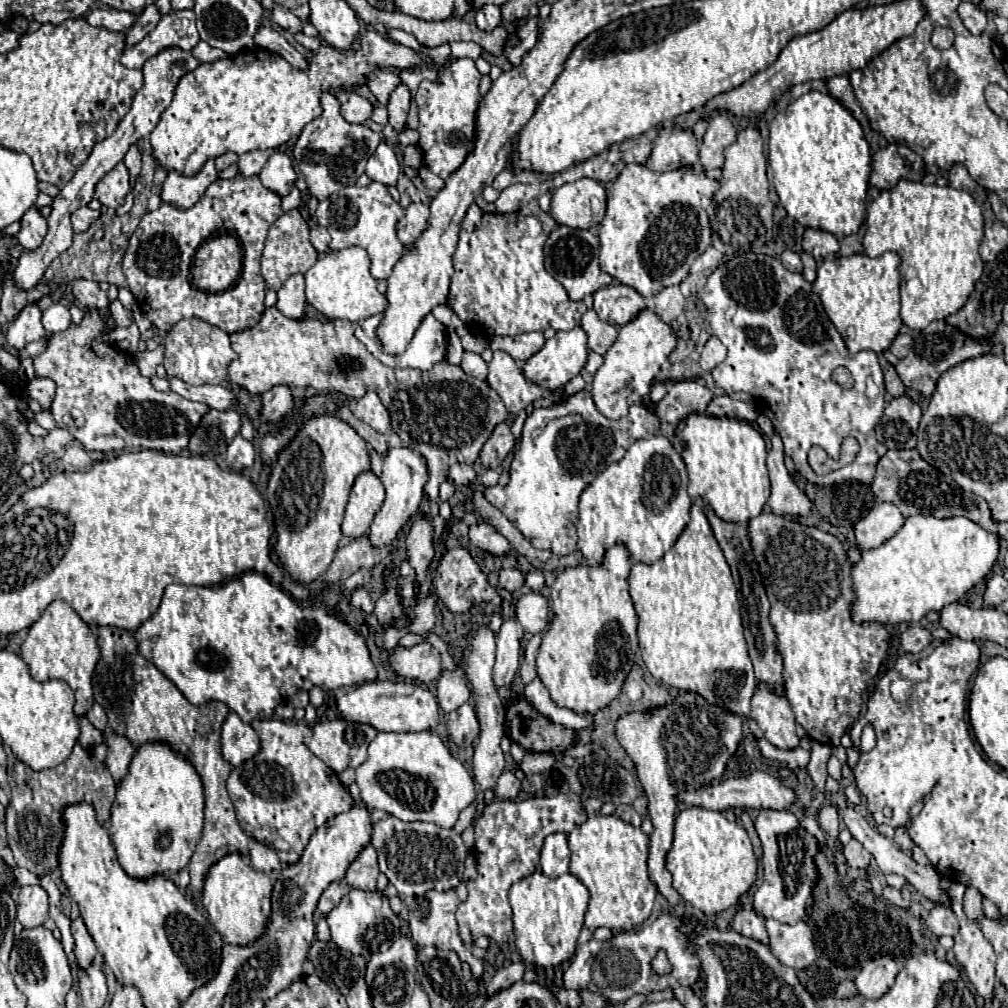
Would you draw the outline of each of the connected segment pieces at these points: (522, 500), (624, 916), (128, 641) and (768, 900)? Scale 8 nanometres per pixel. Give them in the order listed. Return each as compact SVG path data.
M580 391L570 395L566 402L534 409L524 425L520 447L514 455L510 467L510 481L506 487L488 487L484 497L498 507L508 521L512 521L522 535L536 547L548 549L556 555L568 555L576 551L576 523L578 523L578 497L584 487L608 465L620 461L626 449L644 437L652 437L658 431L660 423L654 413L644 409L642 405L632 405L628 415L622 419L606 419L594 405L590 391Z
M592 815L586 823L578 825L568 835L570 847L570 873L578 877L590 891L586 911L586 927L608 927L612 931L630 931L650 917L656 885L648 879L648 835L632 827L616 815Z
M98 627L96 635L98 635L100 659L94 669L92 687L94 687L96 703L104 707L110 719L108 729L118 735L126 735L136 747L146 741L170 743L188 761L192 761L204 783L204 795L206 795L204 831L188 863L190 887L194 891L202 891L204 875L212 863L234 851L240 851L244 857L248 855L248 835L242 831L230 795L226 791L226 779L232 771L232 765L224 761L220 751L220 727L228 715L228 707L222 702L208 702L202 706L192 705L162 671L158 671L150 661L146 661L140 655L132 631L124 631L116 627Z
M762 809L754 821L756 833L764 849L764 883L754 893L754 911L766 919L776 919L786 925L794 925L804 919L814 905L814 885L818 881L818 869L814 857L820 851L818 841L810 835L792 811Z

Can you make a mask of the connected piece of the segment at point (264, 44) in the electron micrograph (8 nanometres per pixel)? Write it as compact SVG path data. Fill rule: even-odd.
M260 27L258 33L254 35L254 43L258 49L264 49L264 51L270 51L270 53L278 53L282 55L286 61L290 61L294 67L298 69L304 69L306 67L306 61L302 57L302 53L298 49L294 49L276 29L272 27Z

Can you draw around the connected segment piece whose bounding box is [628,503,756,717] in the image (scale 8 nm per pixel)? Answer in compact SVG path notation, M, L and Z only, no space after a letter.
M700 503L692 505L690 523L682 531L674 547L668 553L664 553L660 561L652 565L634 563L628 583L630 583L630 597L634 601L634 609L638 615L640 653L652 677L670 687L694 691L706 697L708 703L712 705L720 705L732 713L748 717L750 699L756 689L756 679L742 633L736 585Z

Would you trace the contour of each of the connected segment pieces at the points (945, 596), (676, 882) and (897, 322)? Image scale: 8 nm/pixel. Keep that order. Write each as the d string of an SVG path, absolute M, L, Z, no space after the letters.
M912 515L902 529L876 549L864 551L862 559L852 567L852 621L854 623L910 623L920 621L928 611L940 611L944 605L958 601L968 589L980 583L998 557L998 535L984 531L966 517L936 519Z
M682 807L676 815L674 845L666 855L666 869L672 873L672 885L680 893L680 897L706 917L722 913L730 905L738 903L740 895L746 893L756 881L756 857L744 827L736 821L728 821L720 811L708 811L702 807Z
M884 253L882 257L870 259L868 255L850 255L850 257L834 257L834 259L824 259L818 267L818 277L814 281L814 293L820 297L826 315L842 335L846 347L850 353L858 353L864 349L870 349L874 353L886 351L894 337L898 335L902 327L902 317L900 317L900 283L902 275L898 265L902 259L898 253Z

